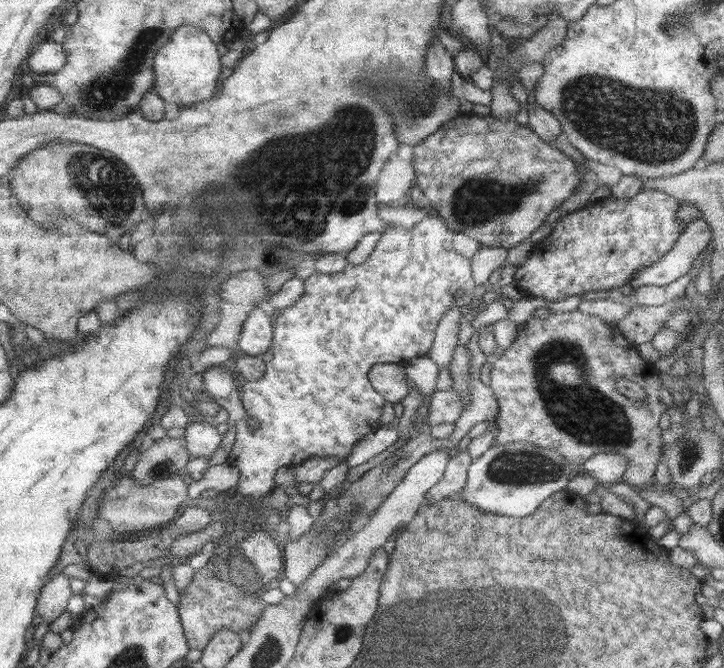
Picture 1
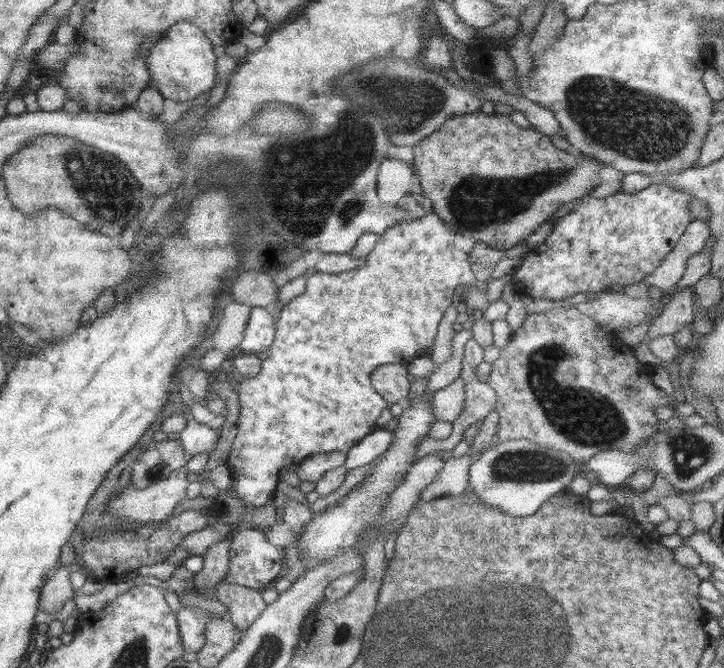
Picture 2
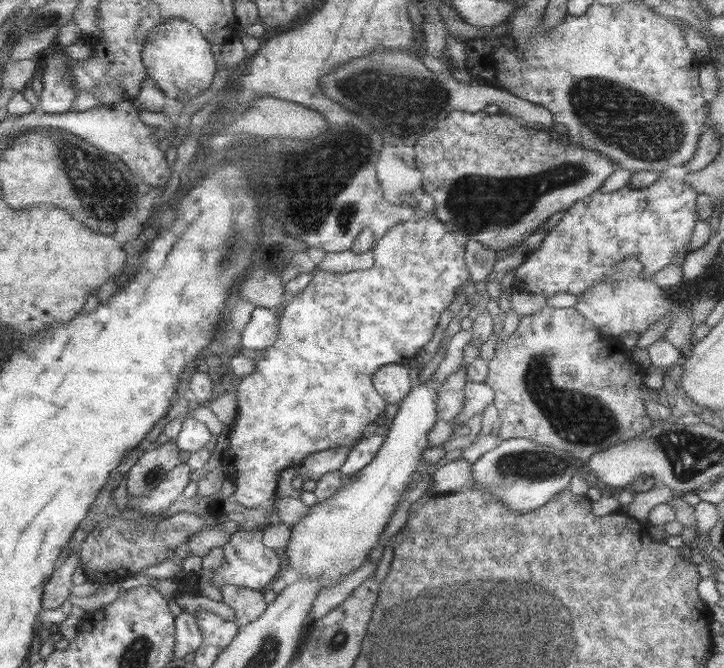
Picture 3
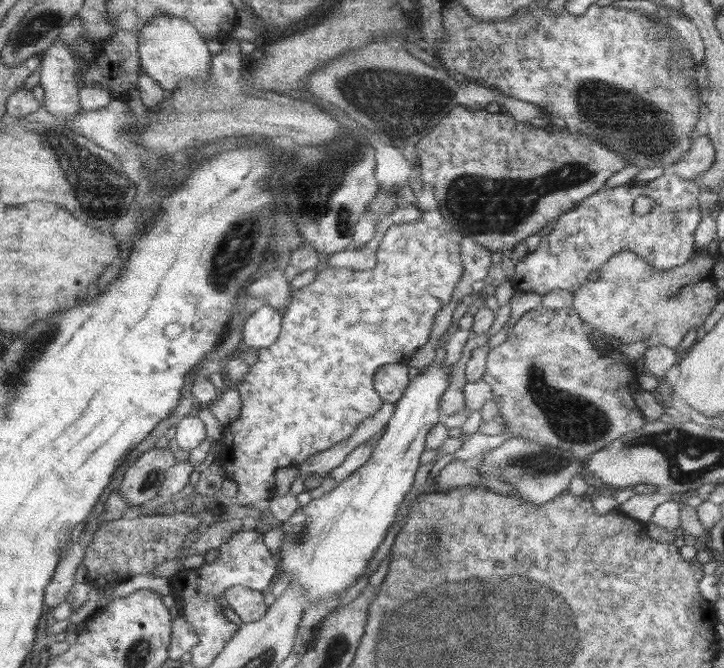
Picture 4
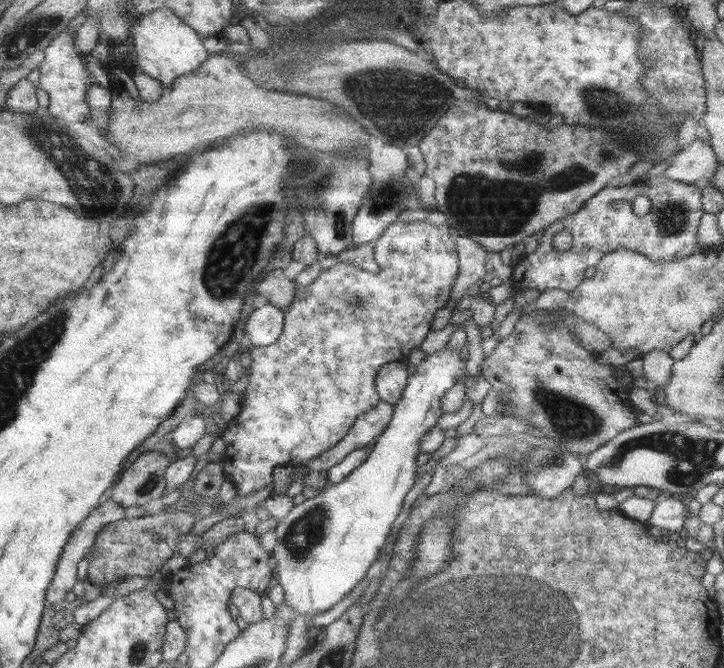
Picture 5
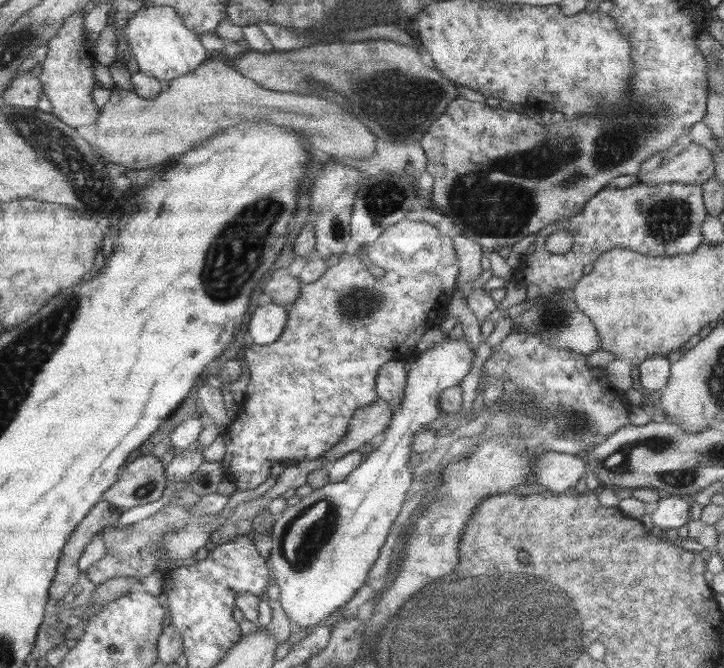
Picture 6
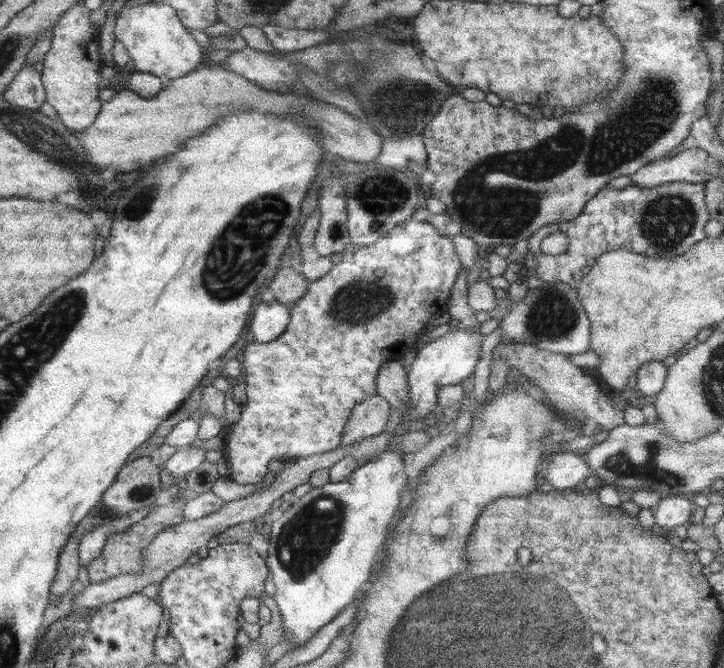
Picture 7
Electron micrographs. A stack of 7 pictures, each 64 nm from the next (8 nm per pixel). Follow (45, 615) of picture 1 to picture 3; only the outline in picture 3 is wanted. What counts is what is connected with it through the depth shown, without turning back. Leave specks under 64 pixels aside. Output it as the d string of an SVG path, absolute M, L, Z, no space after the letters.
M79 552L75 555L63 557L61 563L54 570L50 579L43 588L43 608L51 611L58 608L70 596L72 588L72 576L78 566L81 565L81 557Z

